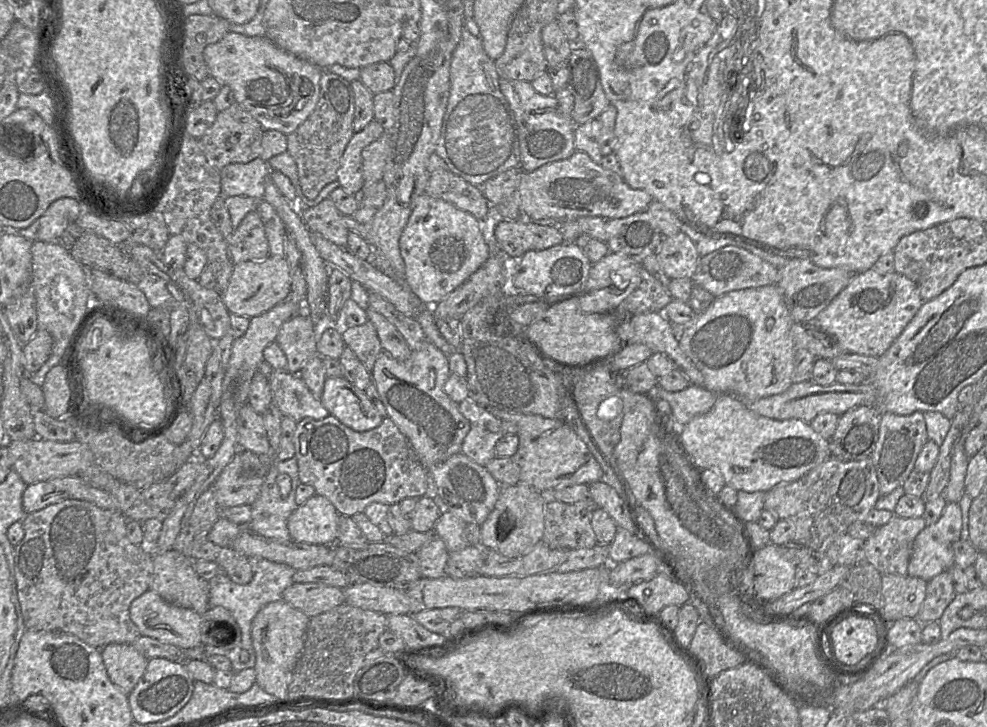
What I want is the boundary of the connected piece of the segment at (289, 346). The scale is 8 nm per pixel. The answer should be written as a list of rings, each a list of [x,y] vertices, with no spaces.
[[[306,311],[286,321],[279,330],[276,342],[287,358],[287,371],[300,376],[303,364],[317,354],[317,325]]]

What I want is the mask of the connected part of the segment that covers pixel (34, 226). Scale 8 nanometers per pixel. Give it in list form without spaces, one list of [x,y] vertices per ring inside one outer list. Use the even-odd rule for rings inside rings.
[[[60,198],[49,205],[44,214],[25,229],[2,226],[4,233],[20,235],[30,241],[54,242],[67,226],[81,214],[79,202]]]

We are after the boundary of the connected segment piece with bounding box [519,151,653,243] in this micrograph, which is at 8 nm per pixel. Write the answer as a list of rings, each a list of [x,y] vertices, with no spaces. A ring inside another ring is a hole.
[[[575,151],[567,159],[545,164],[532,172],[523,172],[519,184],[519,195],[522,218],[539,225],[558,225],[564,243],[574,243],[583,234],[577,223],[580,217],[597,216],[604,219],[621,219],[645,211],[653,201],[647,192],[632,189],[620,175],[604,169],[582,151]]]

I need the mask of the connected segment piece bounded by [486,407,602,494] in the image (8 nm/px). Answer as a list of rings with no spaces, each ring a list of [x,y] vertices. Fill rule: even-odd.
[[[495,407],[486,408],[498,419],[511,421],[518,427],[519,446],[511,458],[520,468],[520,483],[543,494],[550,494],[556,488],[578,484],[590,485],[600,481],[602,477],[600,464],[585,442],[562,420],[506,412]]]

